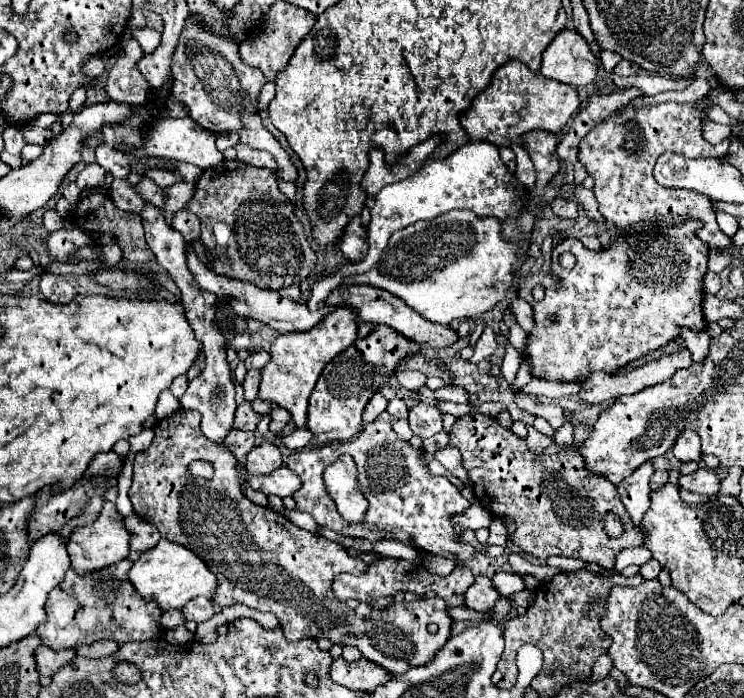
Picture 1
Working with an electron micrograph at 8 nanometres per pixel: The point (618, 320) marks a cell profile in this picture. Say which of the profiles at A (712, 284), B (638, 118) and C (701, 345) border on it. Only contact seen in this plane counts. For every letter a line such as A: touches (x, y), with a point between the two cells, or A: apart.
A: touches (703, 284)
B: touches (698, 230)
C: touches (691, 331)

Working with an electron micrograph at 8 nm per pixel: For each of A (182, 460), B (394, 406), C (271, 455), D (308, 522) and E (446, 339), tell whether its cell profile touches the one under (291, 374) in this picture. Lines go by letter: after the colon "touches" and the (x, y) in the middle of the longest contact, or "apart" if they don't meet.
A: apart
B: apart
C: apart
D: apart
E: touches (350, 307)

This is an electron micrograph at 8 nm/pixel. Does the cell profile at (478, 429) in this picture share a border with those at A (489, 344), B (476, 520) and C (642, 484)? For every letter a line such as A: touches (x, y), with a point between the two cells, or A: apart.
A: apart
B: touches (485, 507)
C: touches (625, 507)

